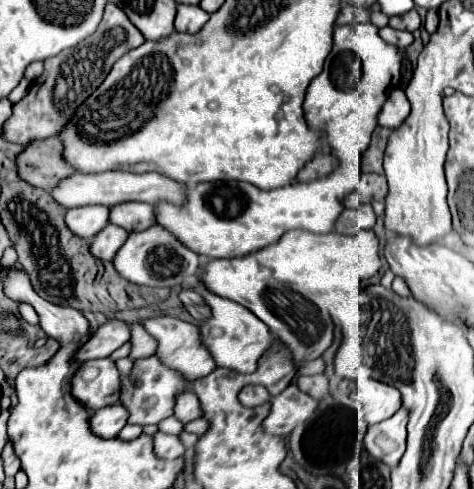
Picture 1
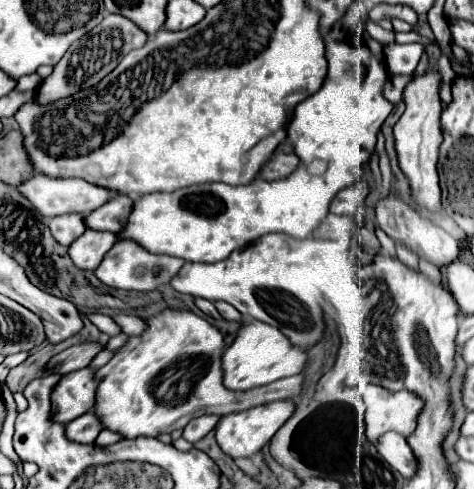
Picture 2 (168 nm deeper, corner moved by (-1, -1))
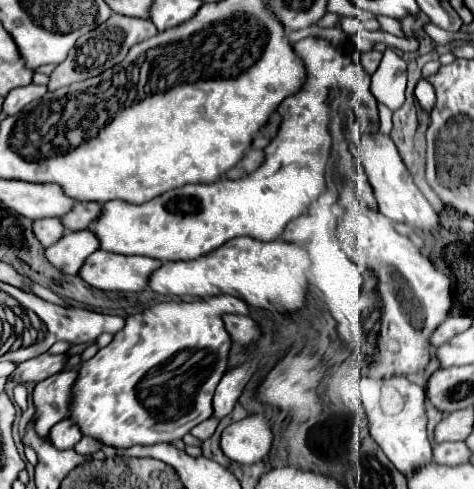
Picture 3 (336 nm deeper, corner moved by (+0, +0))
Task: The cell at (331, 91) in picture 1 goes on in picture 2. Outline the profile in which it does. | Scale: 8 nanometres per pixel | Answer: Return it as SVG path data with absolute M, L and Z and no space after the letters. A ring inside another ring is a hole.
M332 28L323 37L325 41L325 59L329 65L327 77L317 93L301 101L293 117L287 125L287 139L291 141L293 153L301 159L299 167L285 179L277 181L251 181L249 185L223 185L223 183L201 183L177 189L175 193L151 193L143 195L133 203L133 209L127 217L127 225L117 233L119 241L135 241L143 249L151 253L165 253L185 261L201 261L201 263L217 263L229 257L231 251L249 245L267 233L285 233L295 239L311 237L313 229L327 217L331 199L345 187L353 185L363 175L363 165L369 161L375 151L377 133L387 115L393 111L393 105L383 97L383 83L387 79L387 67L383 59L383 45L375 41L375 51L356 35L339 33ZM313 161L325 161L327 169L321 175L309 173L309 165Z

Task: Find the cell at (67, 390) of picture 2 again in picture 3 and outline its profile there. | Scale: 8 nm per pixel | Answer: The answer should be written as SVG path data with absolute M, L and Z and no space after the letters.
M62 370L34 388L34 404L36 404L36 432L40 436L48 436L50 428L68 418L70 400L72 400L72 386L78 378L76 370Z

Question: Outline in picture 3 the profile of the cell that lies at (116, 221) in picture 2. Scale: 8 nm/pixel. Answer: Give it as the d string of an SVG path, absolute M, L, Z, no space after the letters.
M76 202L76 206L62 218L68 230L86 230L102 214L102 204L98 202Z

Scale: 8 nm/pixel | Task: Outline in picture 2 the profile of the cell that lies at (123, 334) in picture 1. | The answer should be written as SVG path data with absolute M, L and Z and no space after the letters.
M81 343L81 345L75 345L75 347L69 347L61 353L57 353L47 365L45 369L49 373L57 373L57 375L67 375L71 371L77 371L77 369L83 369L91 363L91 359L103 349L103 345L99 343Z

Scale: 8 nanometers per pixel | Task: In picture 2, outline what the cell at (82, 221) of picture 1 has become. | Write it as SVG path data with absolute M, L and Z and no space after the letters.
M63 215L63 217L51 217L49 219L49 229L53 239L59 245L71 245L71 241L75 241L75 237L79 237L79 233L85 233L83 229L83 215Z

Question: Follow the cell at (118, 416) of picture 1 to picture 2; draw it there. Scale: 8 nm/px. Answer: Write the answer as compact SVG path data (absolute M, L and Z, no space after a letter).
M91 411L91 413L85 413L85 415L69 421L65 425L65 437L73 443L93 443L101 429L103 429L103 425Z

